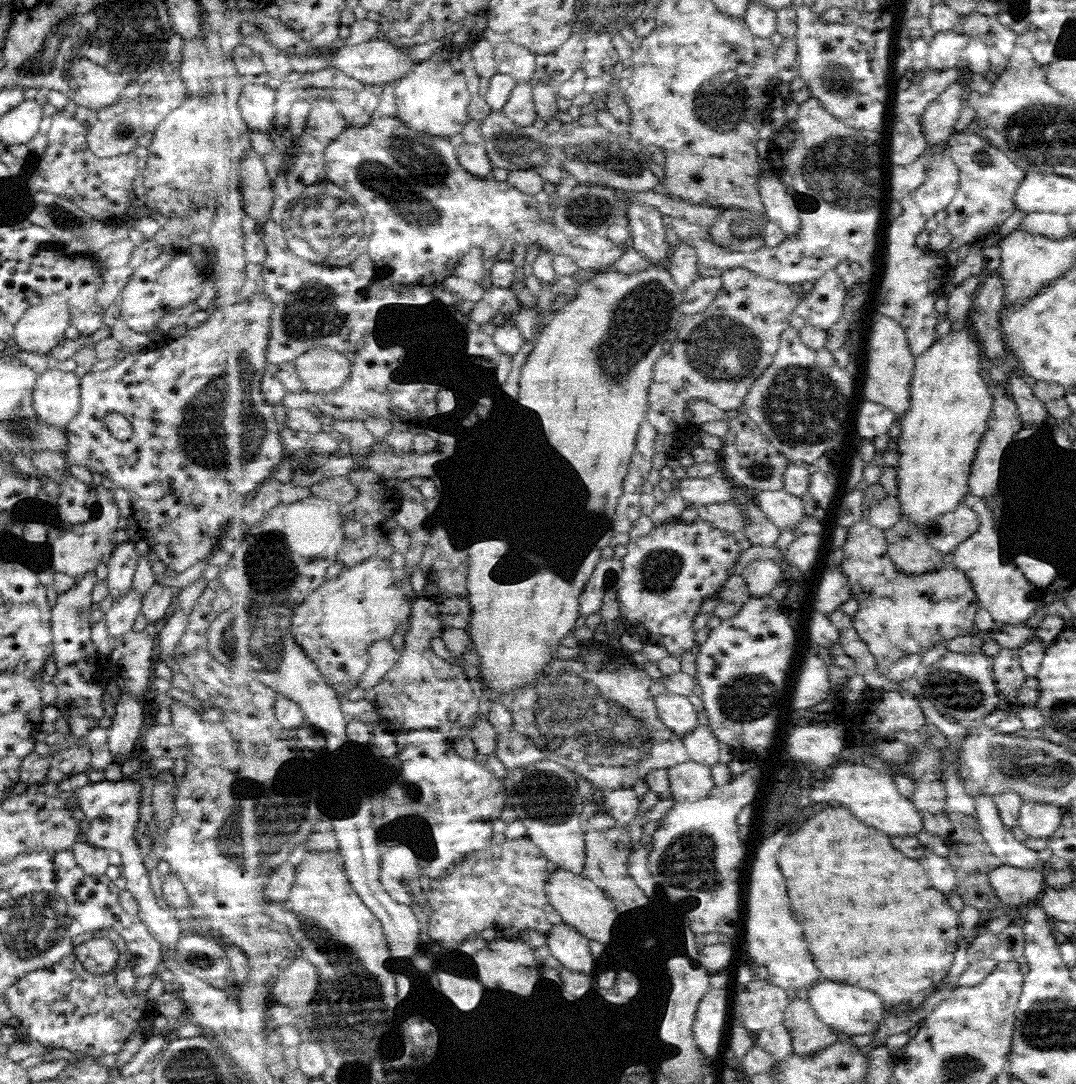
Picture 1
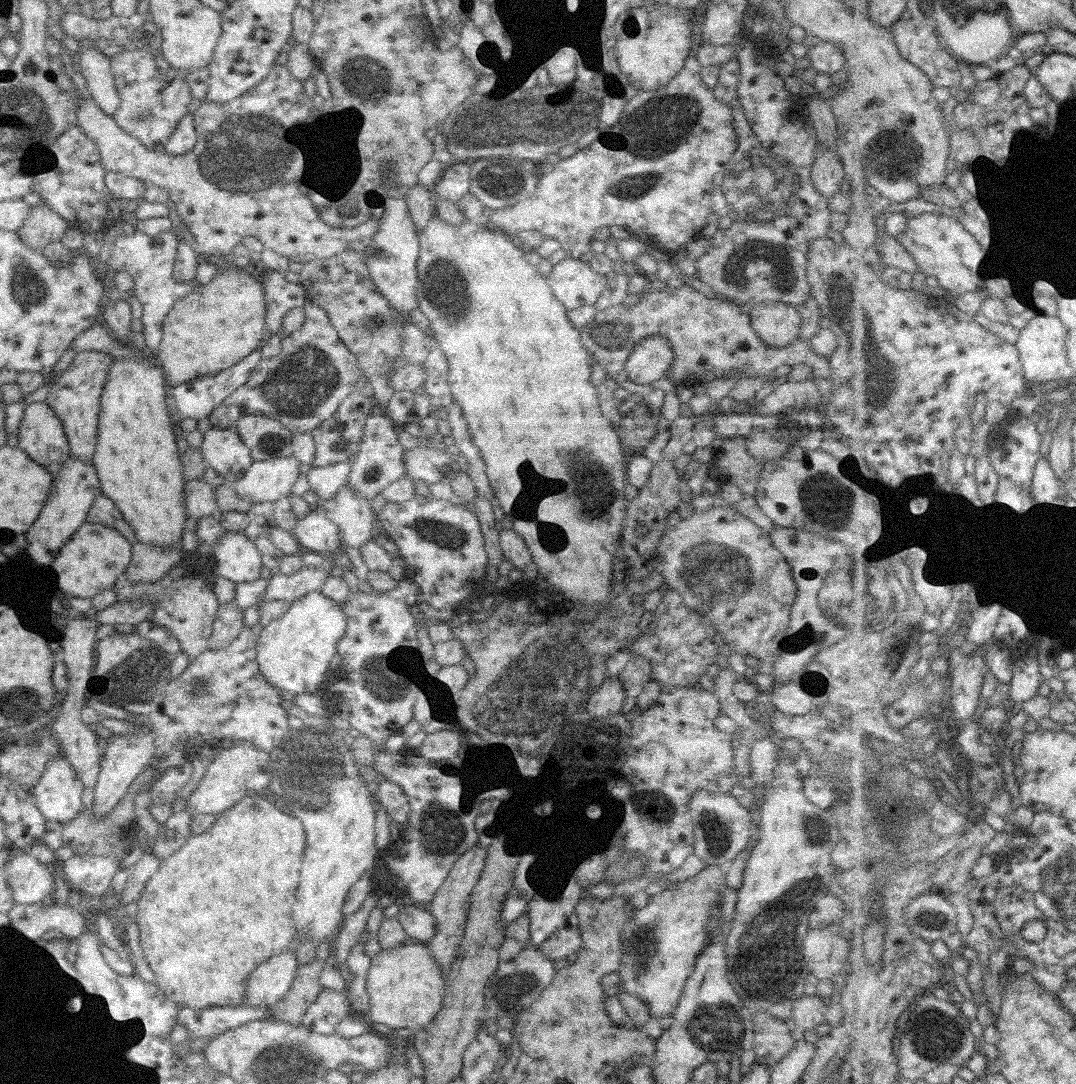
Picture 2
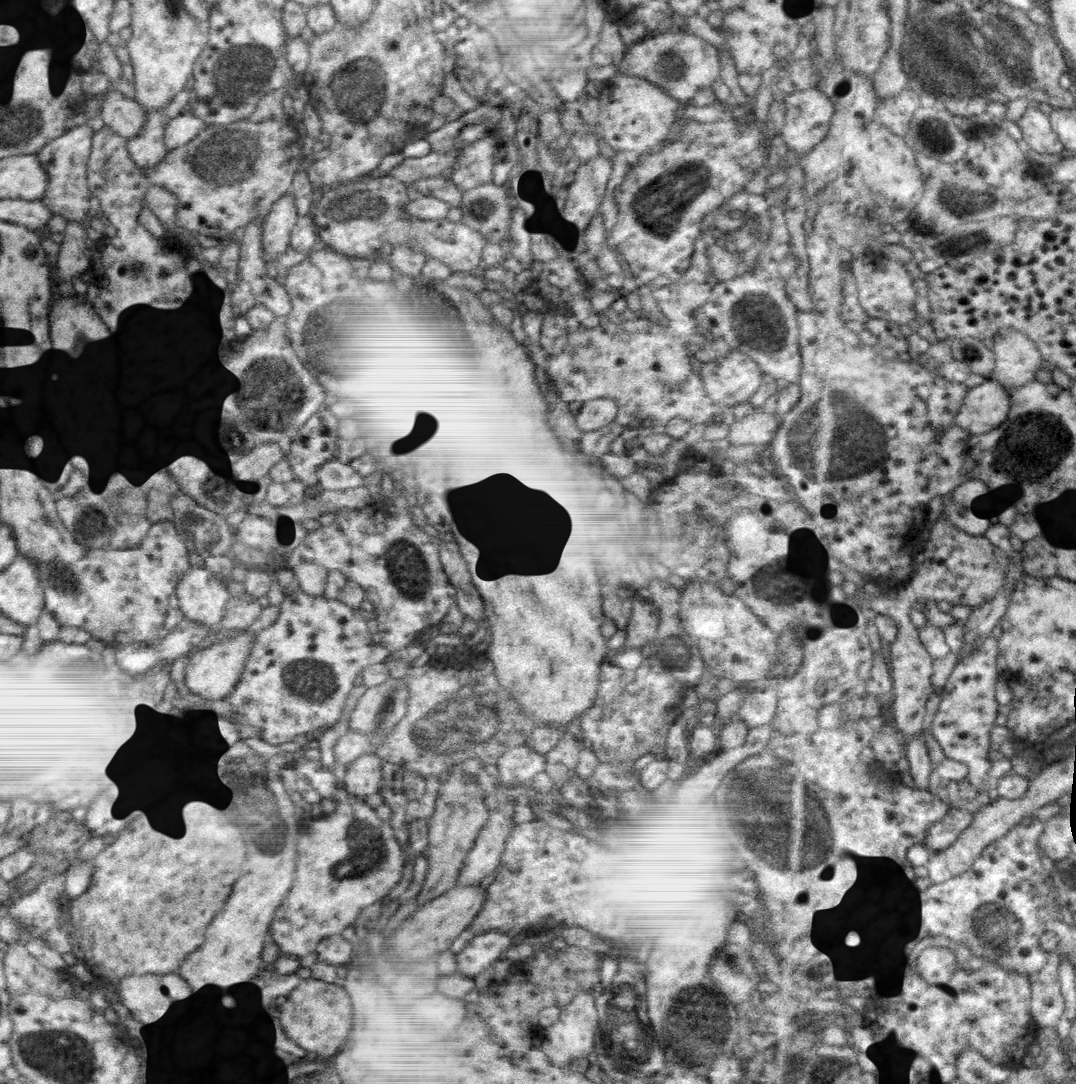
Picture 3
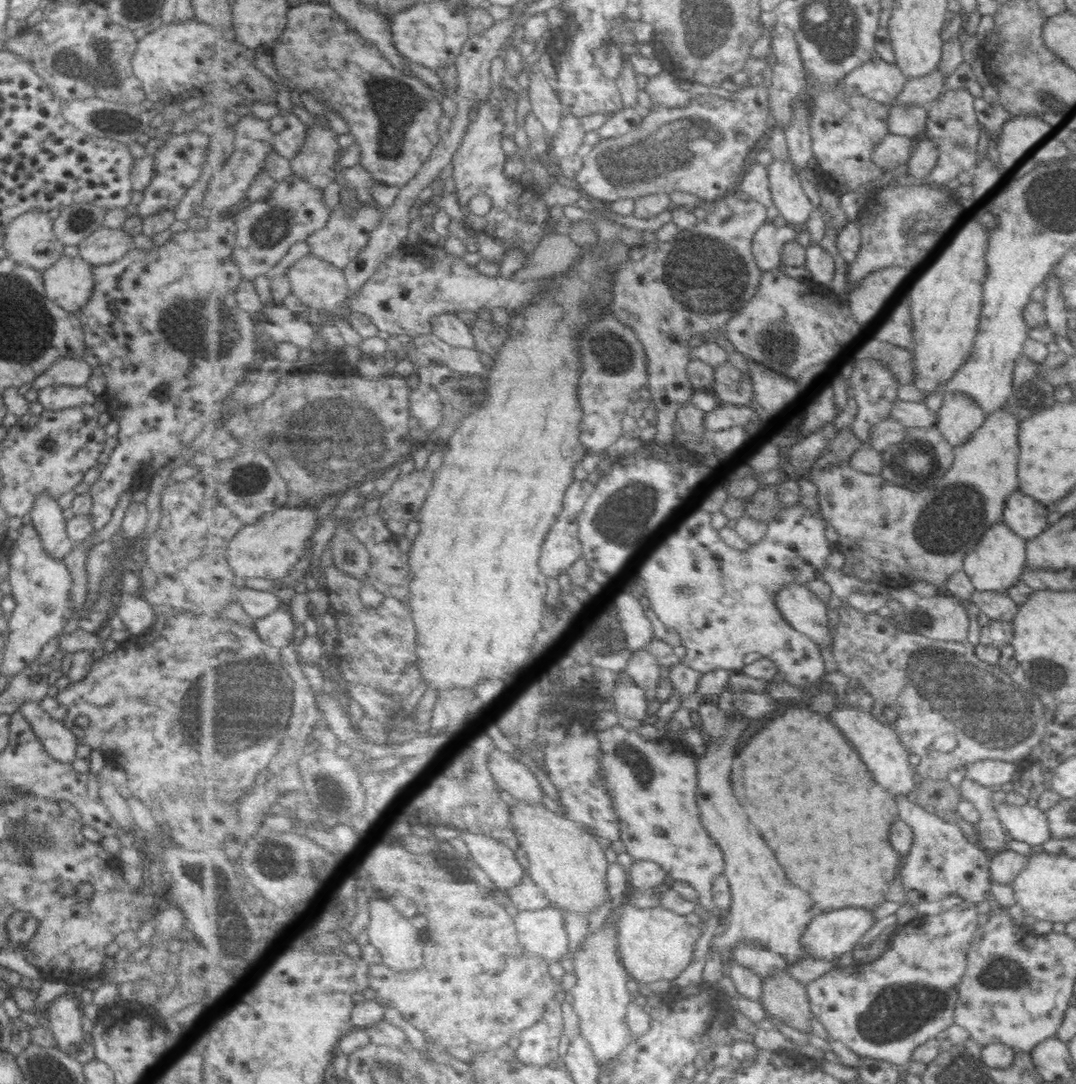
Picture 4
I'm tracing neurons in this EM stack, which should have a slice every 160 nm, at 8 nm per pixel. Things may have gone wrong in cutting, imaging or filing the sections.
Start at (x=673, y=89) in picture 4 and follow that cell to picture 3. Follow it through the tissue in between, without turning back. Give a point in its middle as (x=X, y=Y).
(x=409, y=170)

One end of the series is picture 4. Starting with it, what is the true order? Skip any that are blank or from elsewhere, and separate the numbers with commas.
4, 3, 1, 2

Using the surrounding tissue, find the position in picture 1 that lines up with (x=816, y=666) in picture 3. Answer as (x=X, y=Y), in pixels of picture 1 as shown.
(x=232, y=659)

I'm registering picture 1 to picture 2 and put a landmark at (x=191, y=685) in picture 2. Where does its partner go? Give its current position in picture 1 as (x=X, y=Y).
(x=889, y=700)

